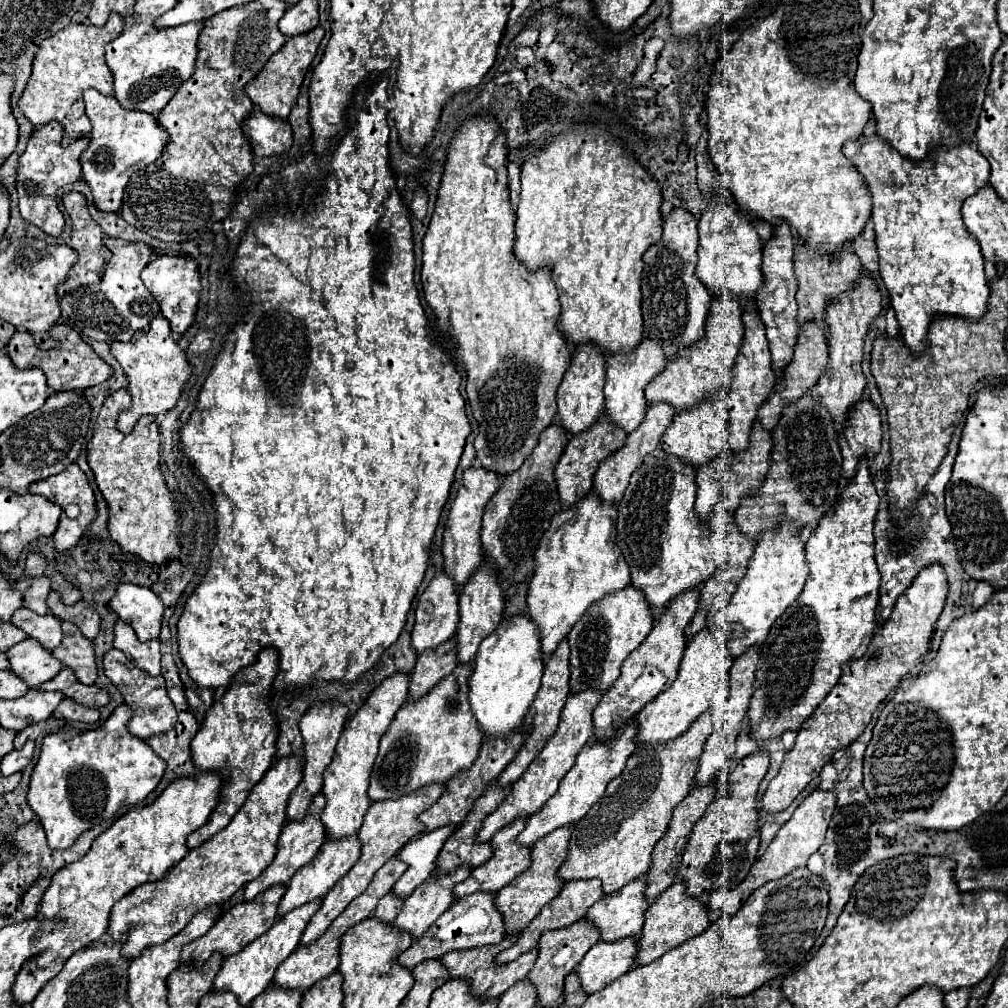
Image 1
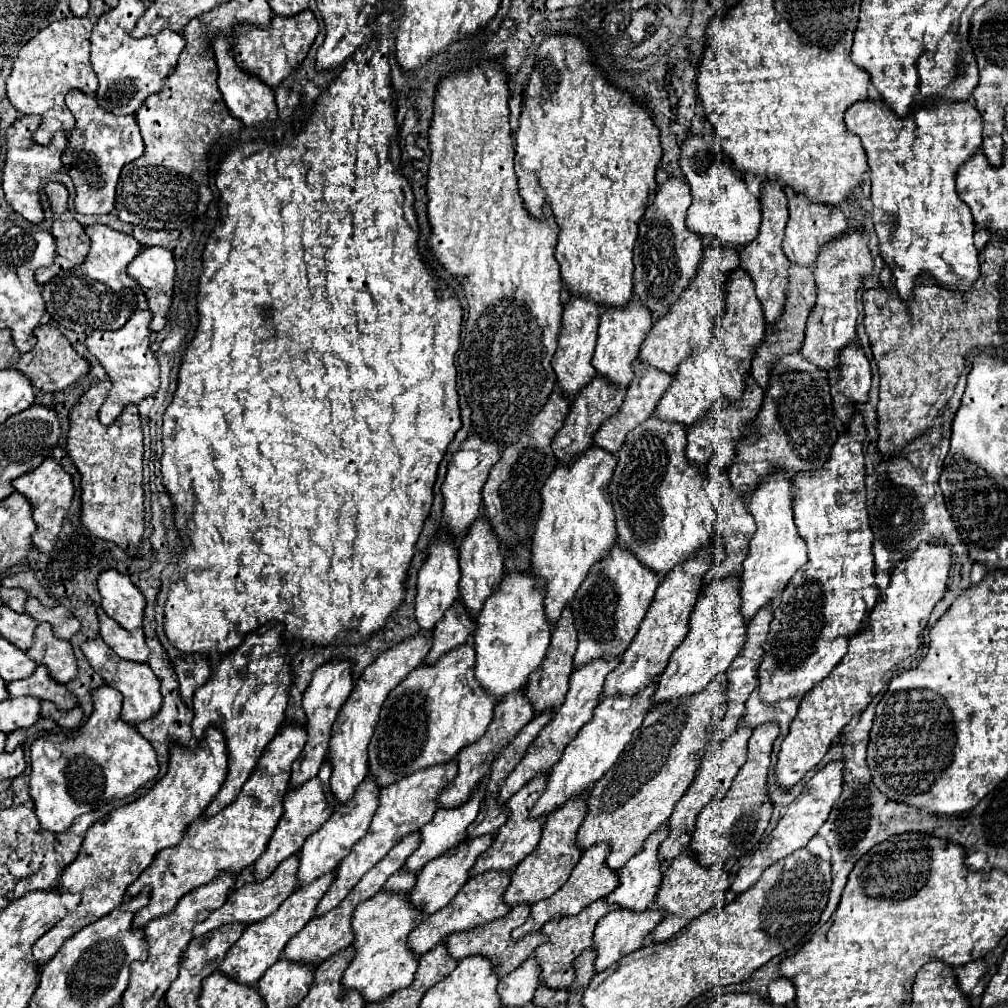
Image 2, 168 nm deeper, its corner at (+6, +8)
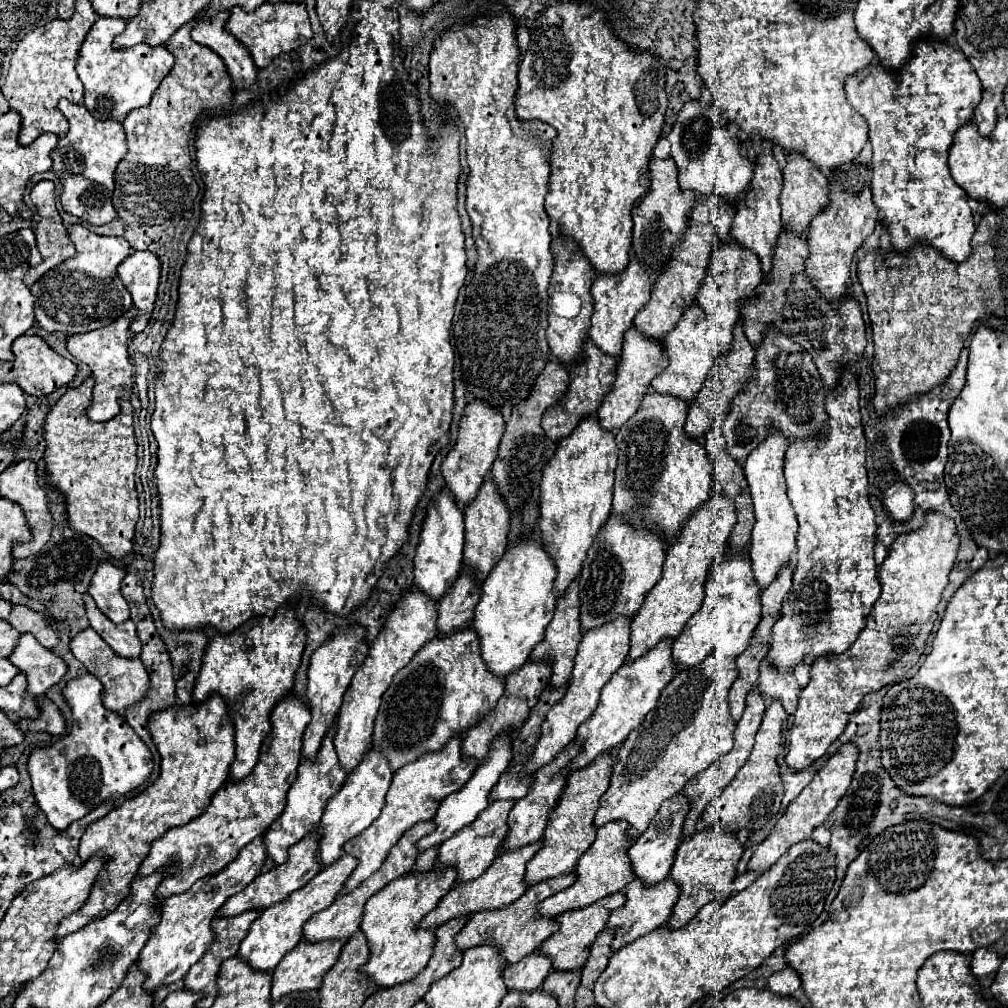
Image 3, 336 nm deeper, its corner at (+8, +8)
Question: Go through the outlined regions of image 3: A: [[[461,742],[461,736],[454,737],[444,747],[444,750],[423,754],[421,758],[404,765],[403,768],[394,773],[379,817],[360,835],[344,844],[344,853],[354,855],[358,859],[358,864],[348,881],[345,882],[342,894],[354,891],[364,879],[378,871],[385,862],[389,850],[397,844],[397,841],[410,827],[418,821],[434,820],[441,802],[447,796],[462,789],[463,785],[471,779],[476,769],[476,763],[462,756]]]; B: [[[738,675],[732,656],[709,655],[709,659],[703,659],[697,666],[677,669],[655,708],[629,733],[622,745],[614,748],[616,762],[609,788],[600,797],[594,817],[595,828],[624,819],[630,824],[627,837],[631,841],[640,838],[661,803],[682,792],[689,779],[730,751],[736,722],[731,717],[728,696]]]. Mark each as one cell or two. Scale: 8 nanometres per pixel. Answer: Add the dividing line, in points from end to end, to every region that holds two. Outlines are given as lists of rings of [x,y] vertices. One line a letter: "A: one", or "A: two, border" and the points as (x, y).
A: one
B: one

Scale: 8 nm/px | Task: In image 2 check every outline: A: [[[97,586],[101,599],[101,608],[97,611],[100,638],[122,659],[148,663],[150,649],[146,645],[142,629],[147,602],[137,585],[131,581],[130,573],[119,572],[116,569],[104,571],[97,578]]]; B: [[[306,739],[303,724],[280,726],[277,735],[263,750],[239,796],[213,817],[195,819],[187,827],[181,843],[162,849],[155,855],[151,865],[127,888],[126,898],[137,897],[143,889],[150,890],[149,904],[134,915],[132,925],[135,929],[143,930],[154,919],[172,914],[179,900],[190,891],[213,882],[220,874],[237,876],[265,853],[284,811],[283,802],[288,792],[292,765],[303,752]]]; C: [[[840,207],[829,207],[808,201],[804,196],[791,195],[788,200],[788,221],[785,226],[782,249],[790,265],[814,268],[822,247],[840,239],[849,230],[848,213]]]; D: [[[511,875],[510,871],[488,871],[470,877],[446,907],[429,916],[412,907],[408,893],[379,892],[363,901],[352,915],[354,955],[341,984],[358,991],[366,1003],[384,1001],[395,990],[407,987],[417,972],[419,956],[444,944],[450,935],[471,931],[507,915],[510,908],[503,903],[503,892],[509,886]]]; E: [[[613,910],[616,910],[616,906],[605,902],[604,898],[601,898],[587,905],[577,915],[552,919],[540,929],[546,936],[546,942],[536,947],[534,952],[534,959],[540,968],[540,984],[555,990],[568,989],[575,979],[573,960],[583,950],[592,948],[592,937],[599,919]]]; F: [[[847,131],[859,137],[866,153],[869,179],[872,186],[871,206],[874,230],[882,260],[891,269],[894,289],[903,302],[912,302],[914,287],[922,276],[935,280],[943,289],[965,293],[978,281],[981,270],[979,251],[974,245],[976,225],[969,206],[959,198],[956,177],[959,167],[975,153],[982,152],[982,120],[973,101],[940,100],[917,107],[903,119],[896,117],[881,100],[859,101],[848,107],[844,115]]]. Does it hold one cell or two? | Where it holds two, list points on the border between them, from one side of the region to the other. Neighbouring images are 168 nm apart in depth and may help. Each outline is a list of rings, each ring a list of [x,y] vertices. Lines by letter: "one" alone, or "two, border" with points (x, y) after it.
A: two, border (101, 608), (128, 630), (133, 630), (137, 627), (141, 628)
B: one
C: one
D: two, border (425, 916), (406, 936), (407, 947), (417, 957)
E: one
F: one

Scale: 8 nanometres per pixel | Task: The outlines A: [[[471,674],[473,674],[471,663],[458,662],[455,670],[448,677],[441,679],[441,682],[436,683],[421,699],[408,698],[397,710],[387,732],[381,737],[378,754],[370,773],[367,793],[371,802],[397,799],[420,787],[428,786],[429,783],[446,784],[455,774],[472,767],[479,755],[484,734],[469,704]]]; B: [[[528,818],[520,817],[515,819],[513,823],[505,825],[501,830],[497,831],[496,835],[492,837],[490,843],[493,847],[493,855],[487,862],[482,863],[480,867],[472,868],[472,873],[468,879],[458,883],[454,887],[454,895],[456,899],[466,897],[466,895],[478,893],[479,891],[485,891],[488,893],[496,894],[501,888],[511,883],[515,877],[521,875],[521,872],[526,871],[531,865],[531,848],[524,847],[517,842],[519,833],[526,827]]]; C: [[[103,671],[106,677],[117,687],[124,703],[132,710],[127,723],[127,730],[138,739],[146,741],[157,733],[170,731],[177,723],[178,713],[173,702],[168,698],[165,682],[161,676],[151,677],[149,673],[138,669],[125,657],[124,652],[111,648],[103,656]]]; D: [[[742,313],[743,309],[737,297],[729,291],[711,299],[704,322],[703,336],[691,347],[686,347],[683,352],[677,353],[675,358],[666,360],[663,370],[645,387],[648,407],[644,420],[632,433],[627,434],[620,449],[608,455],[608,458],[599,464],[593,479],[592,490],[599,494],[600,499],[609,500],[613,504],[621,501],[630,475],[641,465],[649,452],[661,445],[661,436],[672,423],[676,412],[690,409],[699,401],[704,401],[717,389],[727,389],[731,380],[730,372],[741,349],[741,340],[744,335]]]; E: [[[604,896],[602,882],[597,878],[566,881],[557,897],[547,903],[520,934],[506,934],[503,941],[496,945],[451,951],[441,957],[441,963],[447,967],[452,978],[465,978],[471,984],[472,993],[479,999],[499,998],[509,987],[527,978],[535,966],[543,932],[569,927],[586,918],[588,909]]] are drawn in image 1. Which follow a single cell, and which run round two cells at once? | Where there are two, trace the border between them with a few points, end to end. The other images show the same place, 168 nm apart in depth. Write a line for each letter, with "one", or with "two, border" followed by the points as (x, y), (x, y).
A: one
B: one
C: one
D: two, border (648, 404), (664, 401), (668, 402), (676, 411)
E: two, border (519, 934), (515, 942), (496, 956), (499, 964), (537, 948)

